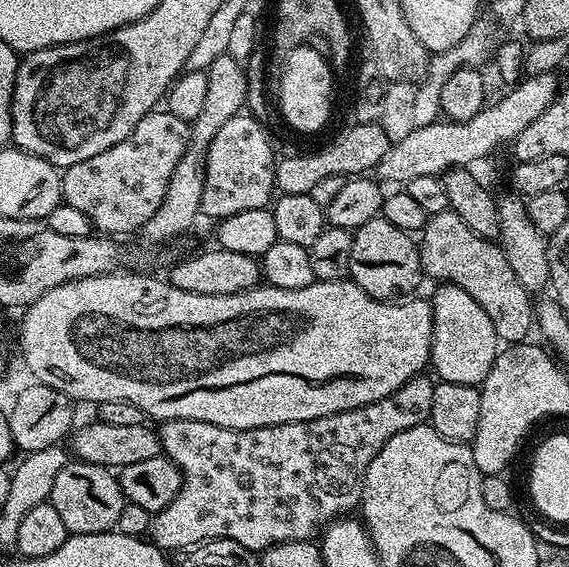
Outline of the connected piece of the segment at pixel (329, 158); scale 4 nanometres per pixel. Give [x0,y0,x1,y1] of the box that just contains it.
[275,123,391,196]

